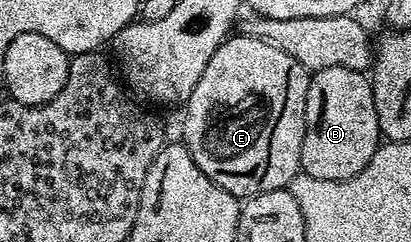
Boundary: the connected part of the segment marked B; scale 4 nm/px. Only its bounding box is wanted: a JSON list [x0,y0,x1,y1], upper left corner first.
[301,69,380,181]

